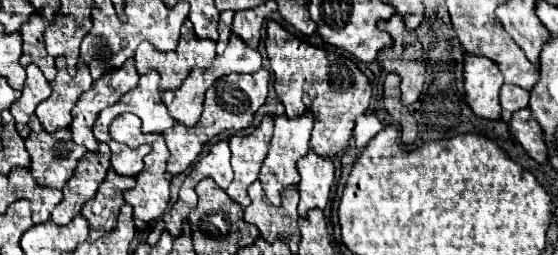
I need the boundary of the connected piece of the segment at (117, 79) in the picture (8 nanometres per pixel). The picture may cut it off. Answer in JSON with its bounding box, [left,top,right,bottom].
[70,60,140,152]

